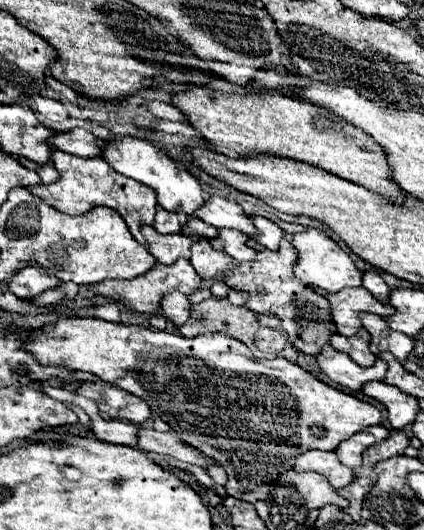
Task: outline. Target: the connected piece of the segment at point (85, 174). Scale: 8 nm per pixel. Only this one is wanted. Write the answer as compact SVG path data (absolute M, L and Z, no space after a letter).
M53 150L51 154L51 162L57 168L57 172L61 174L61 178L53 184L37 184L37 186L29 186L27 190L45 200L49 206L53 206L59 212L71 214L71 216L79 216L85 214L89 210L93 210L95 206L109 206L115 208L117 212L121 212L123 220L127 222L133 238L137 242L141 242L143 246L147 246L145 238L141 238L141 226L143 224L153 224L155 220L155 208L157 208L157 196L155 190L139 184L137 180L131 180L115 170L111 170L111 166L103 160L103 158L79 158L61 150Z

